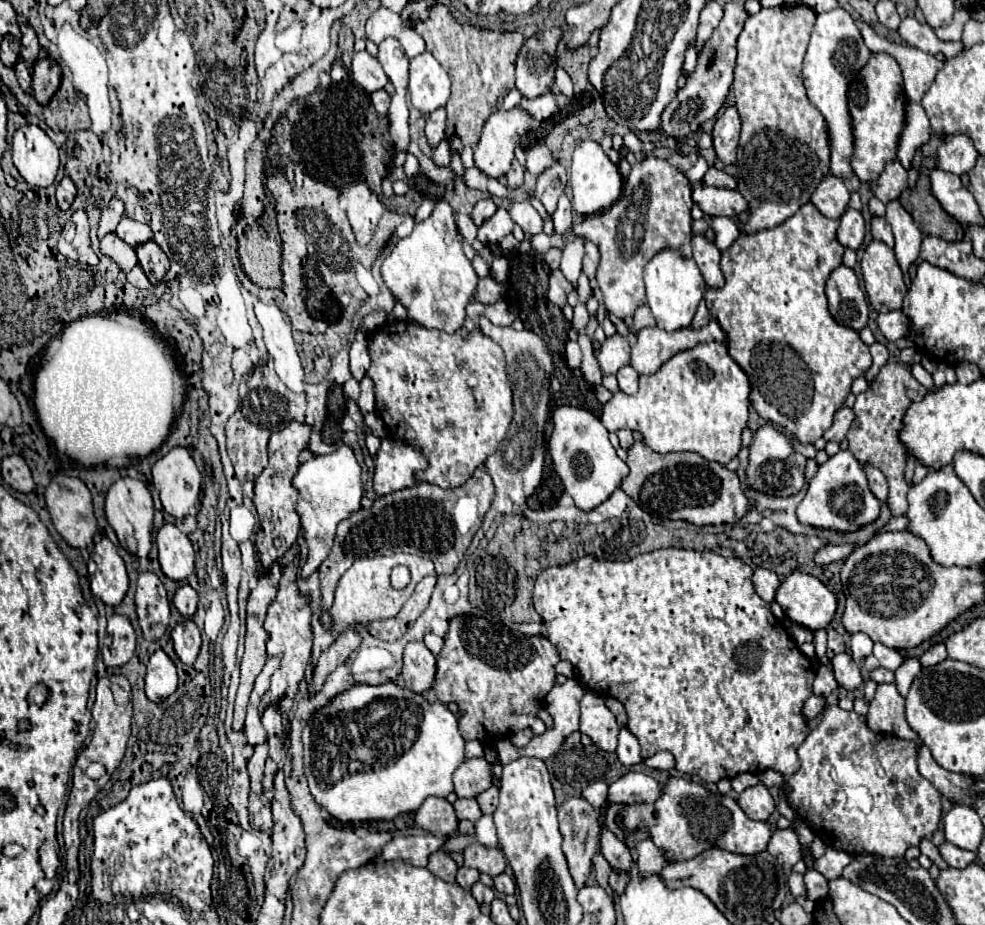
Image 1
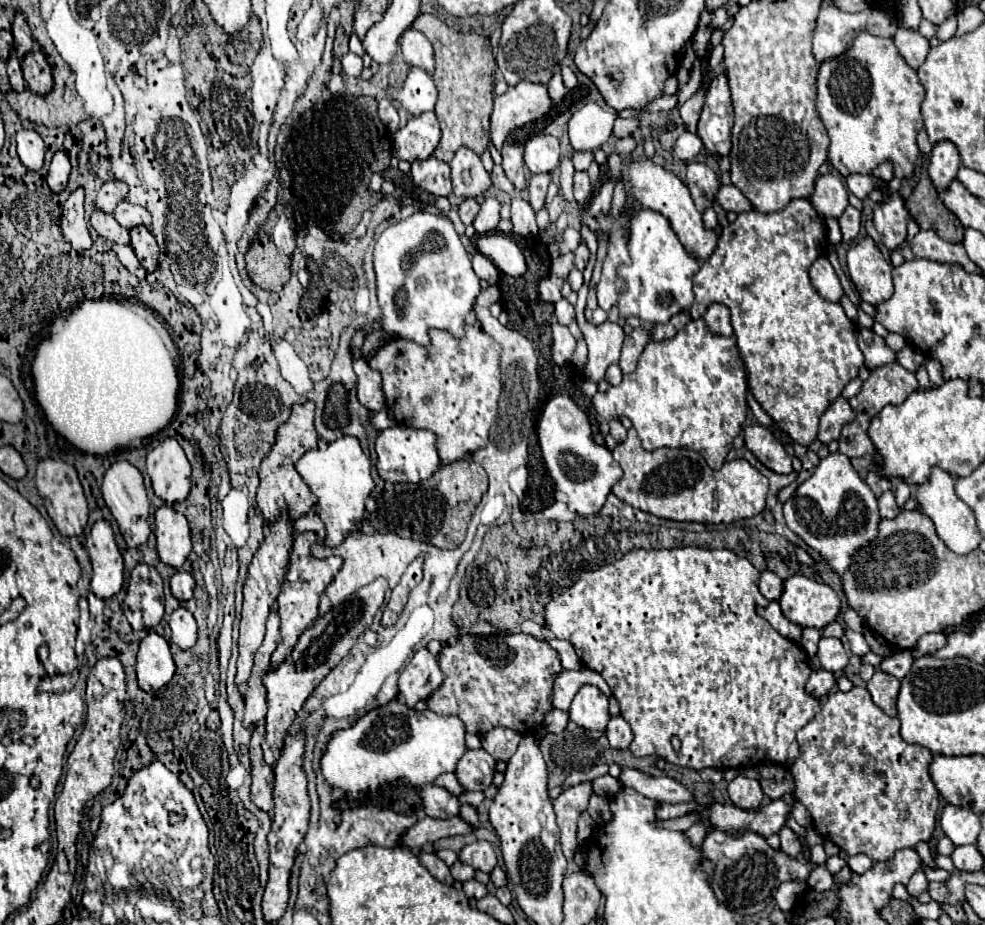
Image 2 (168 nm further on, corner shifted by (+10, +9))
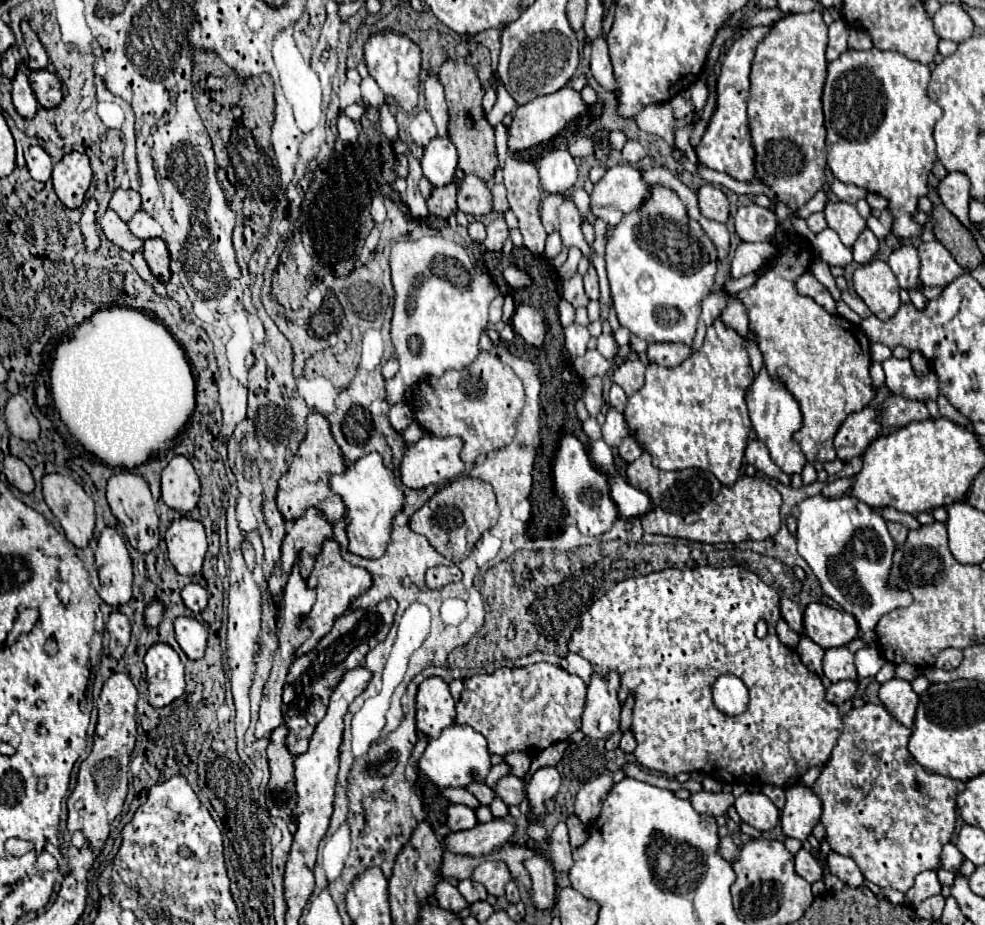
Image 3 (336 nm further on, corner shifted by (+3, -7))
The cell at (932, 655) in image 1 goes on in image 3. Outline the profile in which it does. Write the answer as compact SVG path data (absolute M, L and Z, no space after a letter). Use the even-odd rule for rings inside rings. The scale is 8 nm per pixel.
M944 648L936 660L936 666L942 668L942 670L954 670L960 666L964 658L964 652L958 650L958 648Z

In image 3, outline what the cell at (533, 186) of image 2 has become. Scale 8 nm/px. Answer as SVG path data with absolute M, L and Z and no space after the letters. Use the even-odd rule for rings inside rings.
M548 194L544 200L542 200L542 224L546 228L546 232L554 232L558 228L558 206L562 204L564 196L560 194Z

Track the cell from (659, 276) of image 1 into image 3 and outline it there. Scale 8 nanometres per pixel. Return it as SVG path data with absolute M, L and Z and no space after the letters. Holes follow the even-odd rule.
M652 184L650 196L638 210L622 216L620 224L610 230L606 242L606 270L618 322L646 342L680 342L690 346L700 318L700 304L714 284L716 260L716 246L702 226L688 216L678 194L662 184Z

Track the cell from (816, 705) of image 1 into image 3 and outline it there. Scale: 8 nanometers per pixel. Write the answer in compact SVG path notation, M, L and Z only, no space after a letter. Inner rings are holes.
M840 680L840 682L828 686L826 700L836 704L836 706L840 706L846 700L850 700L856 694L856 690L858 690L858 682L856 680Z

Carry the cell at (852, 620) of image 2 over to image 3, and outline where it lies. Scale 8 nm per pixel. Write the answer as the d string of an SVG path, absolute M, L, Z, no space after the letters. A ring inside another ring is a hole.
M818 494L802 500L798 508L798 554L816 574L824 594L838 602L842 610L854 614L862 632L860 638L872 642L874 628L886 612L912 604L912 594L908 590L890 584L896 544L886 530L884 518L850 494L838 500Z

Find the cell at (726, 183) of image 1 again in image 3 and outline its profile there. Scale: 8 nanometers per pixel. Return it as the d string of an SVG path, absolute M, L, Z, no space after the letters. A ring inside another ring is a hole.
M704 184L698 190L698 208L702 216L722 222L722 224L726 224L730 218L730 204L728 204L726 194L712 184Z

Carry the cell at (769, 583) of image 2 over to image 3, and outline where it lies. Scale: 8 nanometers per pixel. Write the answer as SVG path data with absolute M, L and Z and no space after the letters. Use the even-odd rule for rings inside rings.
M784 598L784 600L780 600L780 612L782 612L782 618L790 624L790 628L796 634L804 636L804 610L802 610L802 606Z

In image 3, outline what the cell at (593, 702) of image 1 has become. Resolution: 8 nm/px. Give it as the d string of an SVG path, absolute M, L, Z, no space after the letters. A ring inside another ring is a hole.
M610 670L606 676L592 674L588 684L586 708L582 712L582 732L590 738L608 738L620 726L620 674Z

